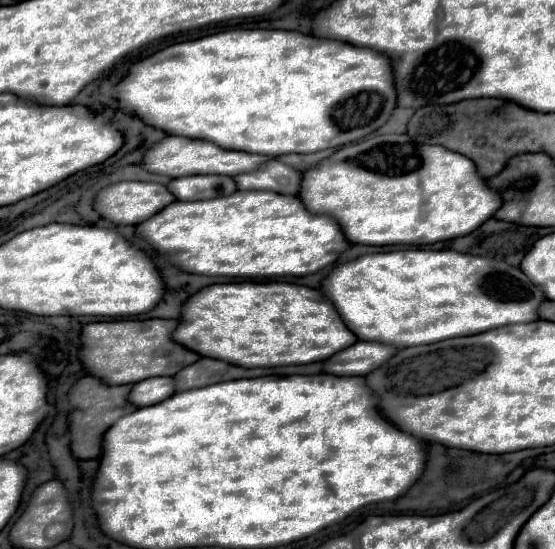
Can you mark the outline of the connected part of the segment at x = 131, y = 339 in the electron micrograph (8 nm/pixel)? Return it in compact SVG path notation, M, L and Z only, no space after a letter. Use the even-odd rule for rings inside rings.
M108 320L94 322L82 328L82 352L80 358L86 370L100 376L106 384L136 384L152 376L176 376L188 364L194 364L200 356L186 346L174 342L172 332L178 320Z

